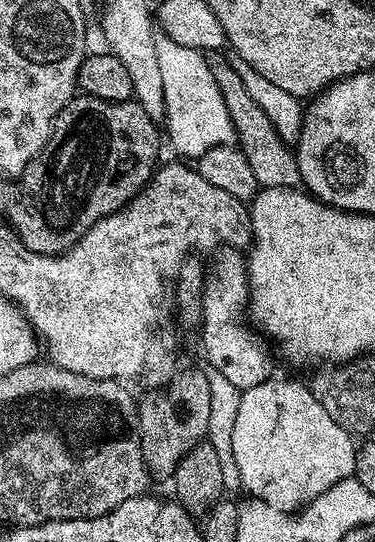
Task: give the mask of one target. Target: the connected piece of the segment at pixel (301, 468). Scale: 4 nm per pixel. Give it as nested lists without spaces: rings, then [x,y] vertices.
[[[272,377],[241,392],[239,414],[235,416],[235,433],[231,433],[235,469],[239,469],[241,487],[249,490],[252,498],[271,505],[271,509],[296,513],[315,501],[315,497],[327,493],[331,485],[350,478],[355,469],[357,449],[354,436],[345,431],[339,421],[334,421],[319,401],[315,401],[312,390],[306,384],[304,387],[301,383]]]

